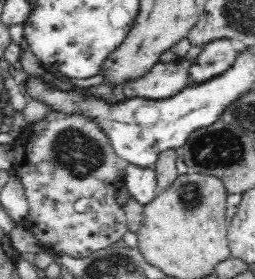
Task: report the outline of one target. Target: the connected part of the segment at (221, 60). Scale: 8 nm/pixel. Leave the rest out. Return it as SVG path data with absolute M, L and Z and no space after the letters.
M215 39L202 48L189 68L189 85L207 82L223 74L237 58L239 44L232 39Z

